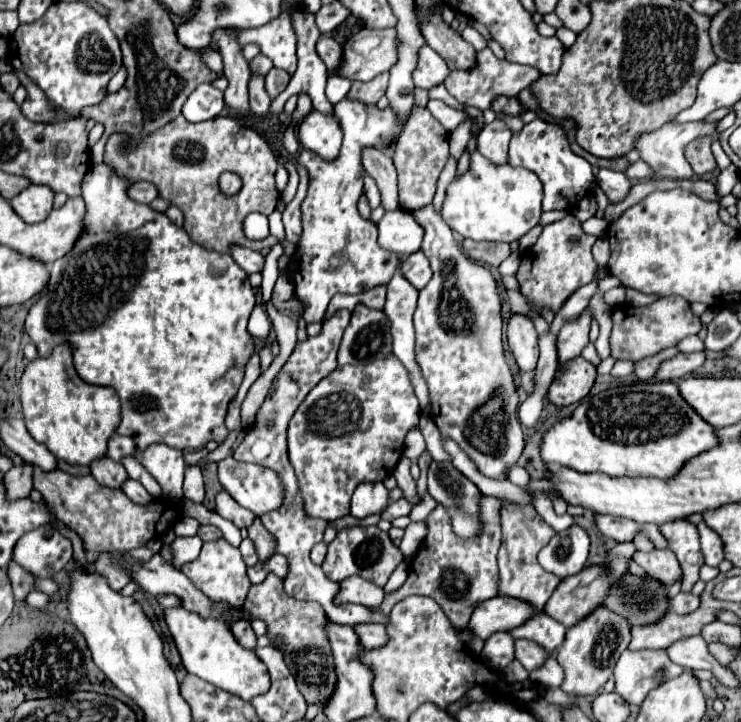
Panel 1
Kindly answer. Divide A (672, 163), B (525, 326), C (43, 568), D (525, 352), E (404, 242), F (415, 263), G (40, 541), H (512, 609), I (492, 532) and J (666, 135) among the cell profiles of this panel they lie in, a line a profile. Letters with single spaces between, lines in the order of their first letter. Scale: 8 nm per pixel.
A J
B D
C G
E
F
H
I

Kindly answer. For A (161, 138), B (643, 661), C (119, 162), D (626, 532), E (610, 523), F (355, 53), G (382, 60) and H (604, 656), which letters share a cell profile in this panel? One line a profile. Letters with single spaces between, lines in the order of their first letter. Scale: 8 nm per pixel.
A C
B
D E
F G
H

